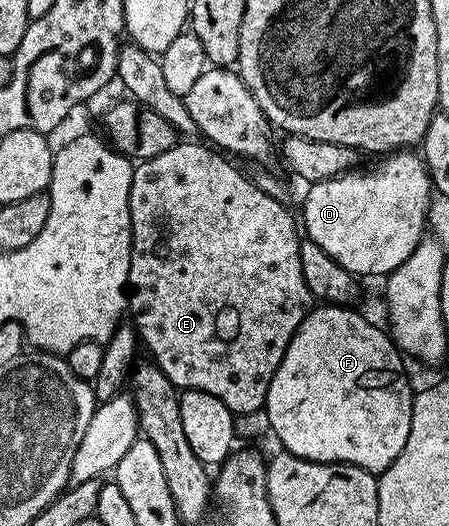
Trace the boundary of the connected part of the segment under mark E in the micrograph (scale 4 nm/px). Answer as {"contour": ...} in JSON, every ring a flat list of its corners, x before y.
{"contour":[[179,142,175,146,171,146,171,150,165,151,163,154,155,154,155,158,150,160,142,160,133,169,133,181,131,182,131,194,129,195,129,209,131,210,131,234,133,241,131,242,131,266,129,267,129,287,127,296,127,308,133,312,132,323,135,325,137,335,149,347,152,363,163,370,163,374,167,374,167,378,173,383,173,387,178,390,203,390,207,394,215,394,215,398,219,398,219,402,223,402,223,406,227,406,230,412,236,414,238,412,250,412,251,410,259,410,265,407,265,399,267,398,267,390,271,386,271,378,275,374,275,370,279,370,279,362,283,362,283,354,287,350,287,346,291,342,291,338,295,334,295,330,299,330,299,326,303,322,303,318,309,313,310,308,314,307,315,297,309,291,307,282,303,278,303,266,299,262,299,250,301,249,301,240,299,239,299,224,293,221,293,216,284,207,282,201,271,198,267,194,263,194,263,190,259,190,259,186,247,179,244,171,240,167,236,168,232,164,232,159,226,158,216,147,210,146,208,143,201,144,185,144]]}

